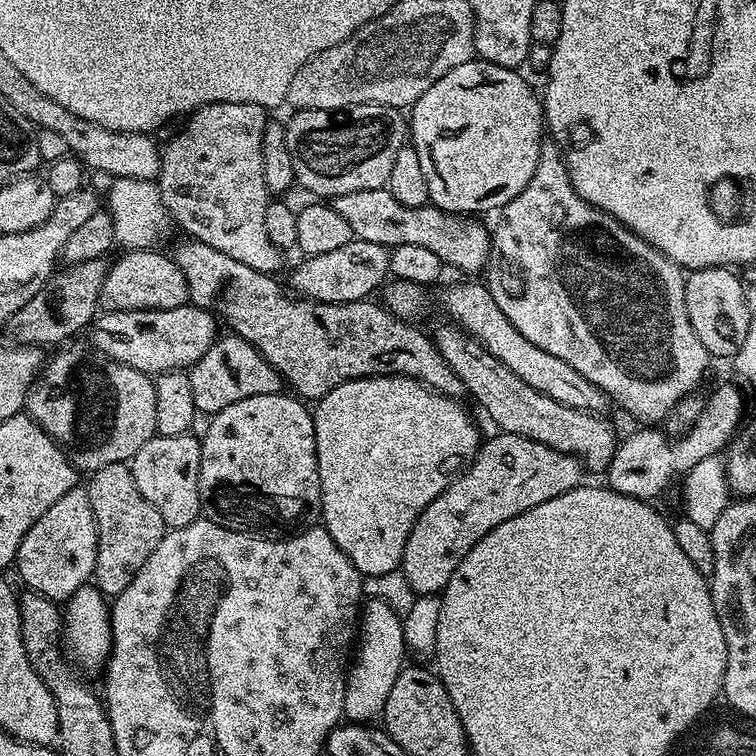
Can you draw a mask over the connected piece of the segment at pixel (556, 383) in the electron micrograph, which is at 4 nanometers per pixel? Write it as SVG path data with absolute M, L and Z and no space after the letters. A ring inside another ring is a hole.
M483 283L454 285L444 296L444 308L448 311L449 321L454 322L461 332L467 332L477 340L487 352L494 354L494 358L510 366L510 370L514 370L514 374L518 374L526 386L534 386L536 392L554 398L554 402L562 402L562 406L583 412L607 413L610 401L606 393L598 390L594 382L582 378L582 374L578 374L574 366L562 362L562 358L554 358L554 354L534 346L534 342L526 342L526 338L514 330L514 322L510 322L510 318L498 310L498 302L494 302L490 290Z

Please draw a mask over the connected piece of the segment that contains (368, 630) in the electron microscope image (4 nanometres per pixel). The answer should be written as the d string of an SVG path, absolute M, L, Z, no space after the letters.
M372 600L363 605L358 628L358 643L348 669L344 715L352 722L372 722L375 716L377 719L383 713L386 698L390 698L390 690L394 682L398 682L398 674L406 667L403 619L401 613L396 613L386 601Z

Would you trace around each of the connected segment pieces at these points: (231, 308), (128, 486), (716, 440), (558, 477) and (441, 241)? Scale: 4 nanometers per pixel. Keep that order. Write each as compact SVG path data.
M184 238L174 251L174 259L178 270L182 270L182 278L186 278L189 301L215 314L223 323L225 320L232 327L229 329L259 350L262 358L266 358L266 362L278 370L281 381L287 387L289 384L293 388L289 389L305 401L318 401L330 394L330 390L342 386L342 382L361 380L367 376L409 376L446 397L460 398L465 395L464 383L458 374L454 374L446 358L442 358L435 339L429 333L427 336L422 329L415 328L415 323L389 312L383 303L372 304L371 299L366 299L341 304L318 304L287 291L280 292L275 275L254 270L222 254L222 250L206 246L201 240Z
M127 463L102 466L87 477L86 487L90 498L90 510L94 510L94 522L98 530L98 558L94 573L95 587L105 597L115 598L134 582L134 574L146 566L146 558L158 550L166 525L162 514L142 498L134 474Z
M736 384L718 385L707 397L705 409L698 415L698 422L682 437L673 439L656 426L640 426L625 440L623 437L617 443L616 453L606 469L607 487L618 494L652 502L659 492L666 491L676 479L677 483L687 476L690 469L698 466L698 462L717 455L736 436L745 419L744 396L740 393L741 385Z
M500 432L483 441L480 451L476 453L476 459L469 463L468 467L453 480L452 485L414 522L410 530L410 538L406 540L406 550L400 559L399 571L404 572L404 580L413 588L415 595L435 596L443 593L446 582L450 582L450 574L458 570L458 562L470 554L470 550L494 526L522 514L526 510L534 510L534 506L542 506L550 498L558 498L558 494L566 494L566 490L581 487L580 472L582 465L576 457L554 450L542 442L534 442L530 438L522 438L518 434Z
M387 187L374 190L354 190L354 194L331 197L330 203L334 210L338 210L339 216L349 224L352 235L357 240L383 244L389 250L403 244L426 246L426 250L434 250L434 254L438 254L438 258L449 269L457 268L460 272L483 273L485 271L488 252L492 249L492 234L489 225L479 224L476 221L479 219L473 218L471 215L443 212L441 208L435 206L423 208L402 206L402 202L398 202L398 198L394 198L394 194L390 194Z

